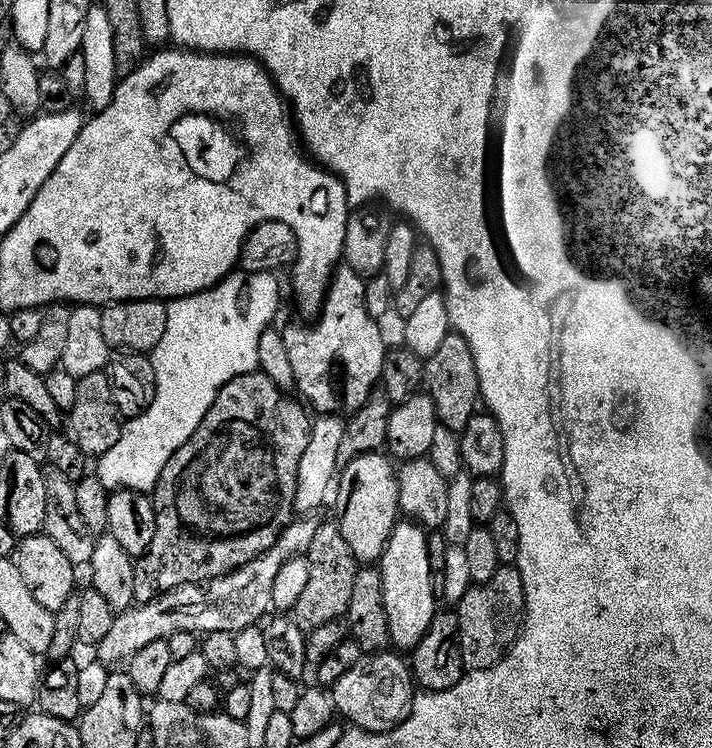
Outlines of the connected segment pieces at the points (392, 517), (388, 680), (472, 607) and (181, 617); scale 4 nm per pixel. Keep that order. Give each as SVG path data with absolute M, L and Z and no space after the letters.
M380 452L359 456L354 458L354 462L343 465L342 475L338 480L340 493L335 493L334 502L336 500L336 512L340 515L338 523L342 538L346 538L346 543L350 550L354 550L361 565L372 566L379 561L398 523L401 510L398 502L397 471L397 465Z
M391 651L380 655L365 655L348 674L330 688L335 711L349 720L353 729L361 732L392 732L406 718L410 718L418 695L417 685L409 664L403 655L391 656Z
M501 566L490 582L470 588L458 605L462 662L468 672L490 670L503 662L520 639L525 606L526 590L520 569L515 566Z
M315 515L293 519L278 538L278 542L274 542L274 546L266 550L266 554L254 558L254 562L242 566L236 572L231 572L229 576L209 580L206 584L187 584L174 589L173 592L157 596L148 604L133 606L127 612L119 613L115 617L110 634L103 638L98 647L99 663L107 666L120 663L123 665L131 660L134 654L138 654L138 650L146 650L150 642L168 641L174 634L183 632L235 634L248 627L259 625L272 608L274 582L278 579L282 566L286 566L286 562L291 560L307 557L321 525L321 521L316 519Z

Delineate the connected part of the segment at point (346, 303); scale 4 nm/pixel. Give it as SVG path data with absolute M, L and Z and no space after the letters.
M347 266L337 267L336 274L332 277L332 286L322 304L324 313L320 316L320 324L314 325L313 328L283 329L296 379L295 391L301 392L299 395L313 409L316 407L321 417L343 417L344 412L354 414L362 410L362 406L366 406L366 402L377 391L383 378L383 366L390 348L389 345L384 345L384 336L380 333L375 318L368 313L368 288L364 284L367 284L365 277L358 275L354 269Z

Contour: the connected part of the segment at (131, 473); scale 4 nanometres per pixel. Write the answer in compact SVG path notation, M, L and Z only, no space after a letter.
M240 270L217 288L211 288L197 296L173 300L168 304L166 334L150 353L156 375L156 397L143 414L131 417L121 427L118 446L114 446L114 450L110 450L105 456L99 457L97 464L100 465L97 466L96 472L100 475L102 487L108 488L107 490L155 493L162 470L166 470L170 458L174 458L176 451L196 433L198 426L202 426L210 406L214 406L221 390L230 382L234 382L234 378L259 369L258 342L262 334L273 327L272 319L280 312L280 296L276 292L244 291L247 288L262 287L264 280L263 275Z

